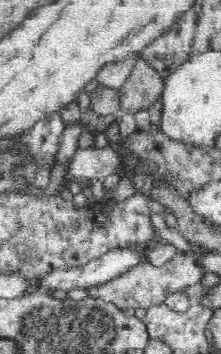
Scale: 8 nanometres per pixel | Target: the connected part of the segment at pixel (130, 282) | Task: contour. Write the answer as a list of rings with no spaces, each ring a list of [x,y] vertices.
[[[190,248],[173,256],[165,265],[156,266],[146,259],[137,265],[130,267],[119,277],[88,290],[90,297],[106,300],[121,310],[129,307],[132,309],[144,309],[165,303],[167,297],[175,292],[183,294],[189,287],[197,285],[205,277],[205,269],[199,265],[199,253],[205,253],[204,249]]]

